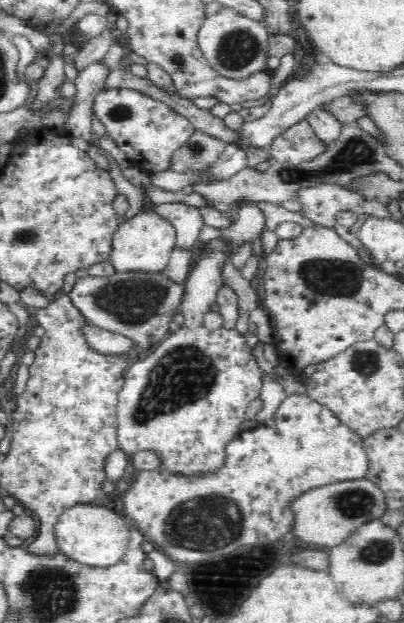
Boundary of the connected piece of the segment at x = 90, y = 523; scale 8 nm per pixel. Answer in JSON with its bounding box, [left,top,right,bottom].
[52,503,130,568]

